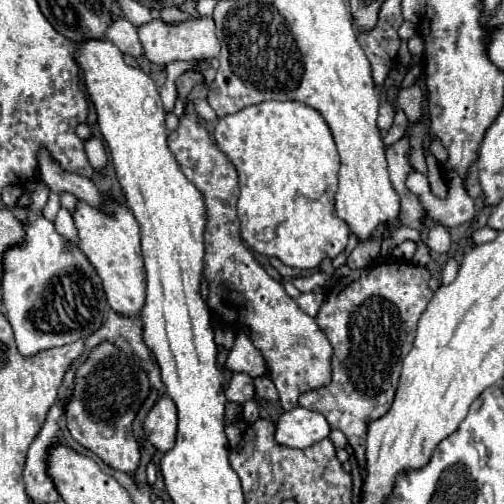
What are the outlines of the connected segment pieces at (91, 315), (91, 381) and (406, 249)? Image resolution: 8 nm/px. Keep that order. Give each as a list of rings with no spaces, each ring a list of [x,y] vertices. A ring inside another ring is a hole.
[[[38,183],[36,191],[30,195],[30,205],[28,207],[16,205],[12,209],[14,217],[24,227],[24,241],[20,245],[8,247],[2,257],[2,263],[4,263],[2,301],[4,301],[8,321],[14,329],[18,351],[22,355],[34,355],[48,347],[74,343],[74,341],[82,339],[82,335],[92,335],[104,323],[104,313],[106,313],[106,295],[104,295],[102,281],[100,281],[96,269],[92,267],[88,257],[78,249],[78,245],[74,241],[64,239],[54,229],[54,223],[42,217],[46,199],[48,199],[48,187],[44,183]]]
[[[104,341],[96,345],[88,359],[76,369],[72,395],[64,407],[66,425],[72,437],[82,447],[96,453],[106,465],[124,473],[134,473],[140,461],[140,451],[132,435],[132,421],[148,393],[150,383],[140,357]],[[110,419],[114,421],[110,423]]]
[[[404,241],[404,243],[400,243],[400,245],[392,251],[392,255],[394,255],[396,259],[410,261],[412,255],[414,255],[414,251],[416,251],[416,243],[414,243],[414,241]]]

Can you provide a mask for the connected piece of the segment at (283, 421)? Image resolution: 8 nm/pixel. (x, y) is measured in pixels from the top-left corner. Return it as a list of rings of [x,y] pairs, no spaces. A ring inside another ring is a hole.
[[[294,407],[280,415],[276,423],[276,443],[292,449],[306,449],[330,435],[330,425],[322,413]]]

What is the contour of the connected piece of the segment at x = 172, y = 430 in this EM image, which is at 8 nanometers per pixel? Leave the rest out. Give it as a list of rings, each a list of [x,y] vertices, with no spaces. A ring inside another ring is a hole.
[[[162,397],[144,419],[144,433],[158,451],[170,451],[176,441],[176,405]]]

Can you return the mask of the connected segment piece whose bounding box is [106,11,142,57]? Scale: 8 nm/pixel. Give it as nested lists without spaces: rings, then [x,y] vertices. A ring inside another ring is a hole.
[[[112,11],[112,23],[106,29],[106,39],[110,39],[122,53],[128,53],[132,57],[142,55],[142,45],[140,45],[136,27],[128,19],[116,15],[114,11]]]

